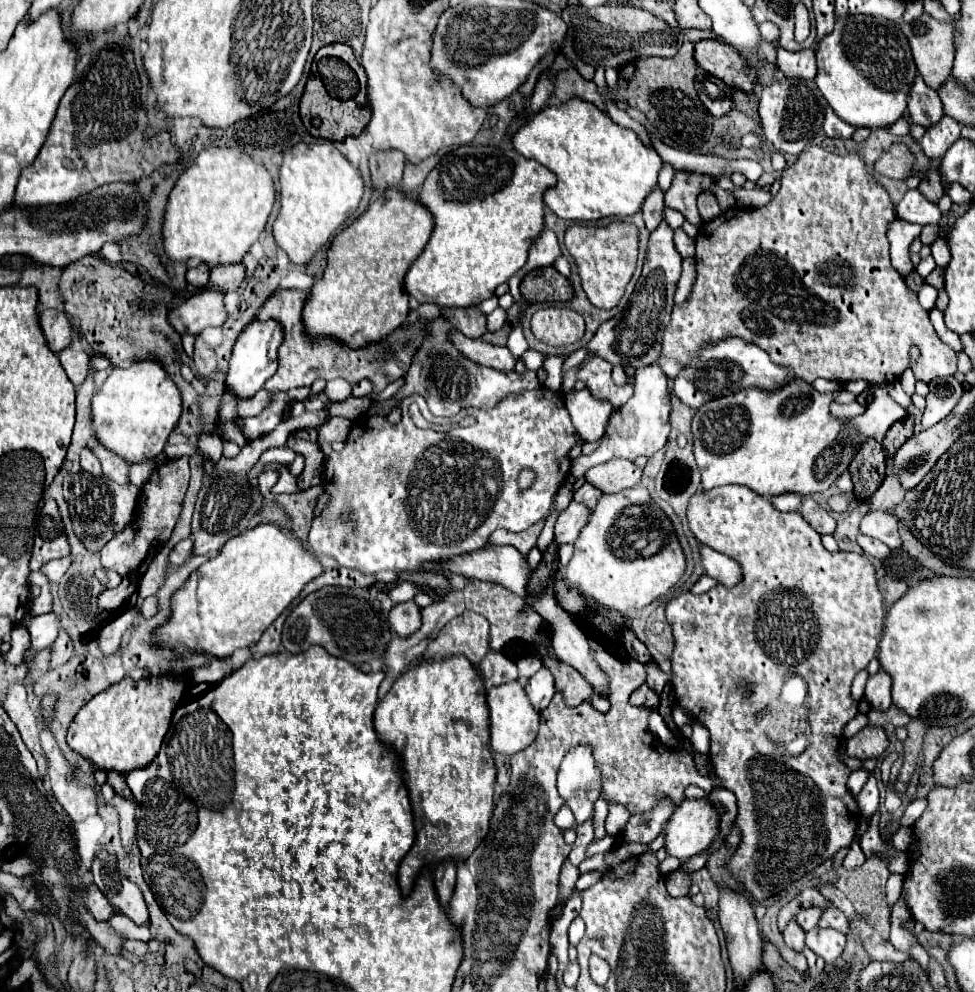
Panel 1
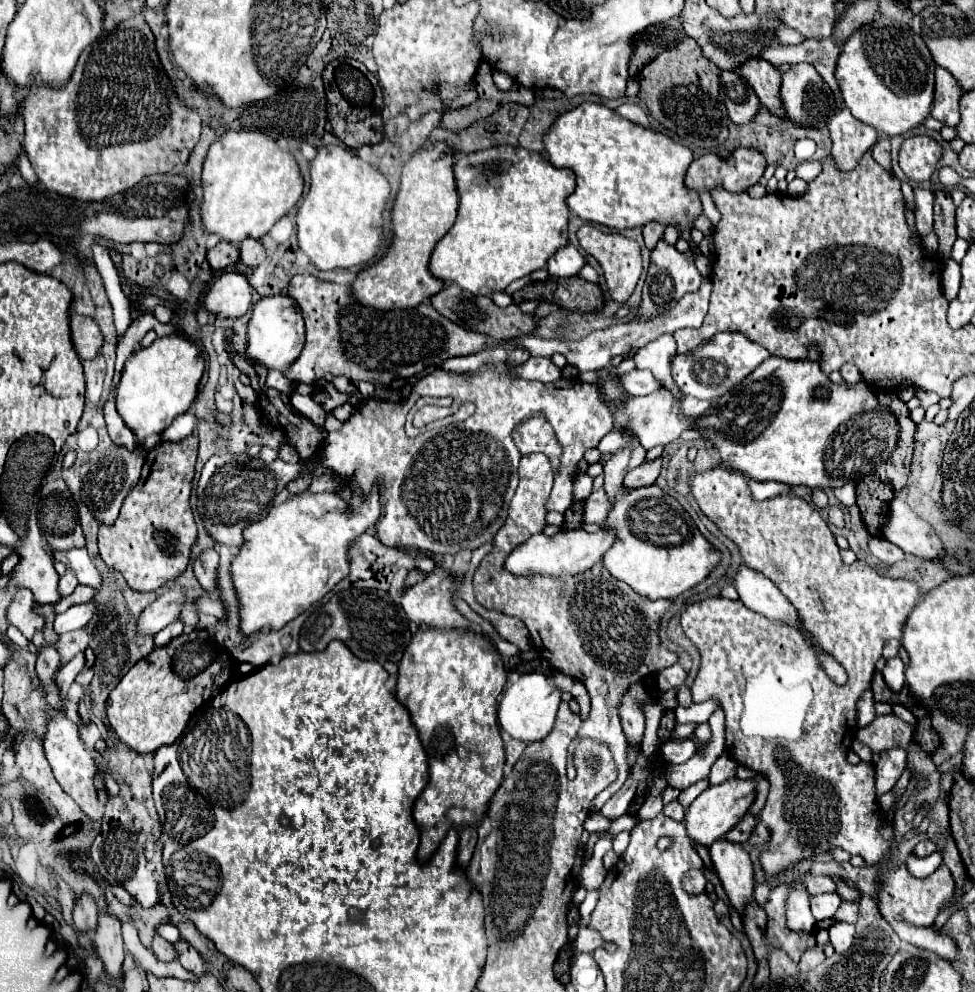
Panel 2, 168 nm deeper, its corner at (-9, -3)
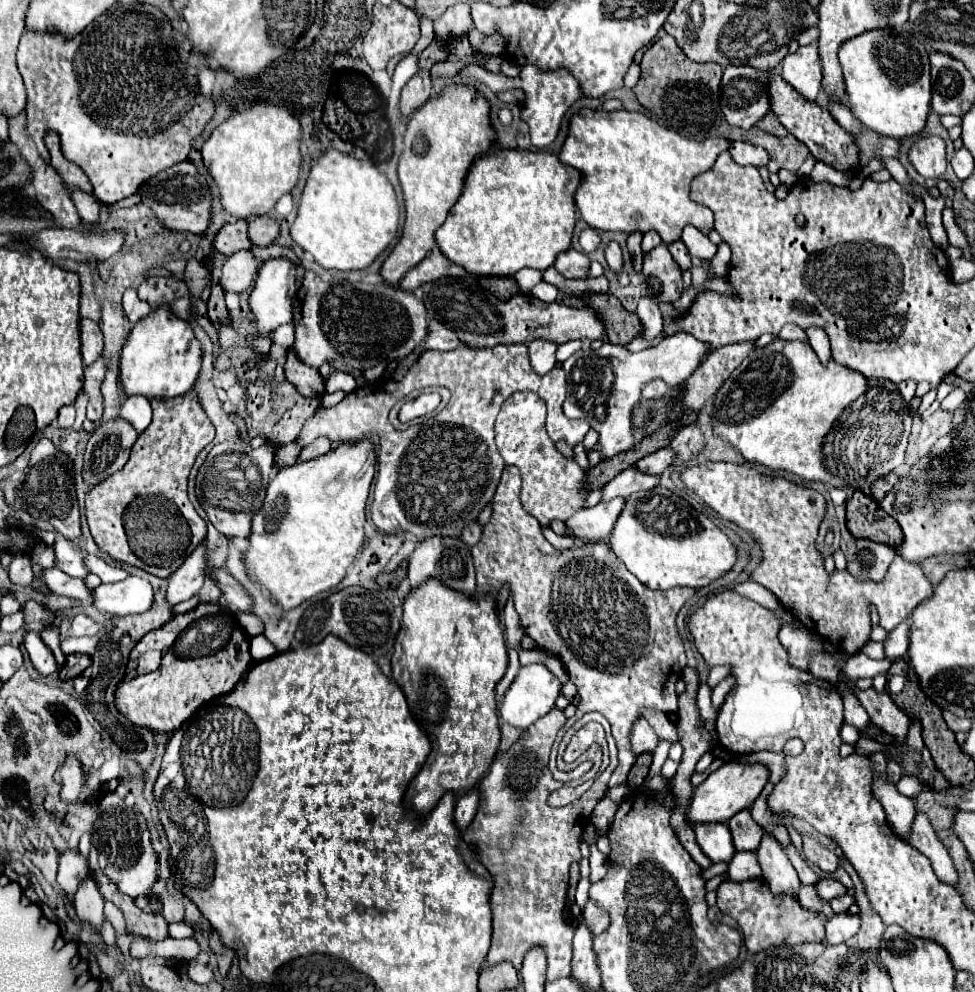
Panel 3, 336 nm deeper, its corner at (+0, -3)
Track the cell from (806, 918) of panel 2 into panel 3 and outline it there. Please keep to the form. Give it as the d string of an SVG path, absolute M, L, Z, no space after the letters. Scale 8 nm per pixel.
M765 833L761 839L761 845L757 849L757 859L763 869L763 879L769 883L775 895L793 895L793 897L797 895L801 887L797 871L787 859L781 843L769 833Z

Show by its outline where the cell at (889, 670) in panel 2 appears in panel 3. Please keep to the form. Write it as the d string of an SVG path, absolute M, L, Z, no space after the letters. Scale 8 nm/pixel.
M903 621L899 623L885 639L885 653L891 661L905 657L907 653L907 645L909 645L909 623Z

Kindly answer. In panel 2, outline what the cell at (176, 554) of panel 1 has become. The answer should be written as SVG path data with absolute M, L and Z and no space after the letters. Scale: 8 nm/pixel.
M214 549L202 551L202 555L194 561L194 575L206 591L212 591L216 587L216 567L218 567L218 553Z

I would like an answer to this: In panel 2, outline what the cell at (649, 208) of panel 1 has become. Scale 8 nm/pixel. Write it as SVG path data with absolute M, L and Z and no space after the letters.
M648 223L648 225L642 229L642 233L644 233L644 243L646 243L646 247L648 247L650 251L652 251L652 249L656 247L656 243L662 239L664 229L666 229L666 225L662 225L662 223Z

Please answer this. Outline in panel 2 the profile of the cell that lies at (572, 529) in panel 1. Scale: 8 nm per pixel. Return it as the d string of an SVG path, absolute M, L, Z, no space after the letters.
M604 489L594 491L586 501L584 501L584 523L602 523L608 515L610 509L610 499L604 493Z

